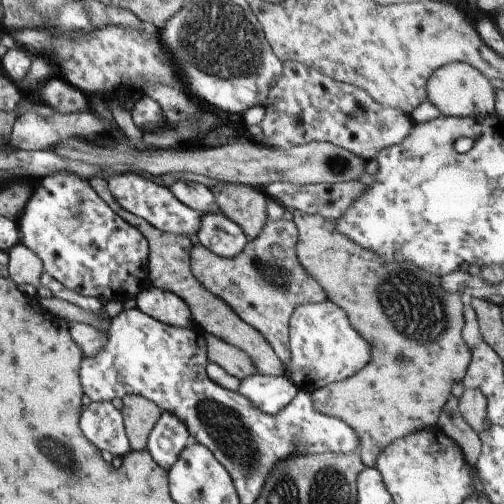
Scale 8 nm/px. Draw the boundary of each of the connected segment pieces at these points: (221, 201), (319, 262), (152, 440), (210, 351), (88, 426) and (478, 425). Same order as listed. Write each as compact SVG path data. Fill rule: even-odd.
M221 182L207 188L213 194L219 212L240 227L247 241L254 240L262 232L268 216L266 197L261 190Z
M295 210L293 213L293 225L297 232L296 239L296 258L299 265L305 270L305 273L319 284L319 287L326 295L326 300L336 305L347 318L351 329L370 345L370 358L358 372L352 376L345 378L343 381L330 383L323 387L314 389L311 394L312 408L320 414L331 416L343 420L351 429L357 434L359 440L359 456L364 467L373 467L375 460L380 456L380 453L390 446L395 440L403 439L405 436L418 432L420 429L427 429L428 427L436 427L436 418L440 413L442 406L445 404L447 398L451 395L451 386L464 378L468 363L470 362L469 348L463 343L460 336L461 328L465 326L462 318L462 304L460 302L458 293L445 293L438 285L441 277L436 275L429 275L421 268L410 263L381 263L380 259L370 251L365 251L359 248L351 240L336 232L334 228L334 220L325 220L318 215L307 215Z
M162 412L151 428L145 450L157 466L171 473L179 454L188 446L190 440L191 437L187 433L186 427L174 415Z
M205 334L206 360L217 364L226 374L237 380L256 374L253 366L240 349L223 343L211 334Z
M109 402L90 403L83 408L79 428L99 451L105 450L119 458L130 452L121 414Z
M466 386L463 394L457 400L457 410L463 421L475 431L476 434L487 429L485 410L486 399L477 387Z

